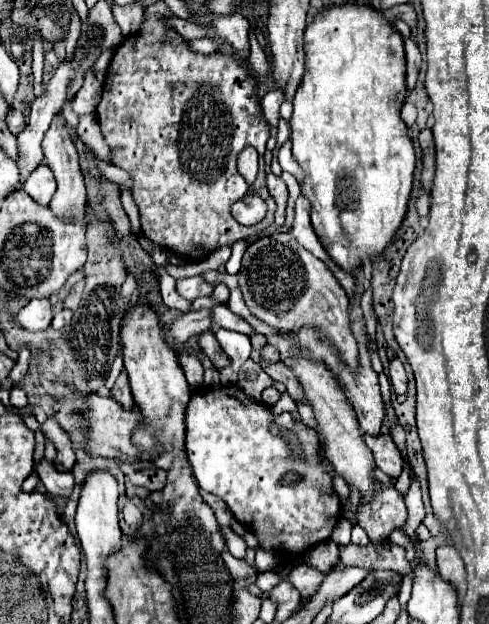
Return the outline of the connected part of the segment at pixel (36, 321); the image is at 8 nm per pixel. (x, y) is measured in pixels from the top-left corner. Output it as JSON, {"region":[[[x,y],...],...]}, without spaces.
{"region":[[[31,299],[27,307],[17,313],[17,323],[27,331],[43,331],[51,325],[53,307],[49,299]]]}

